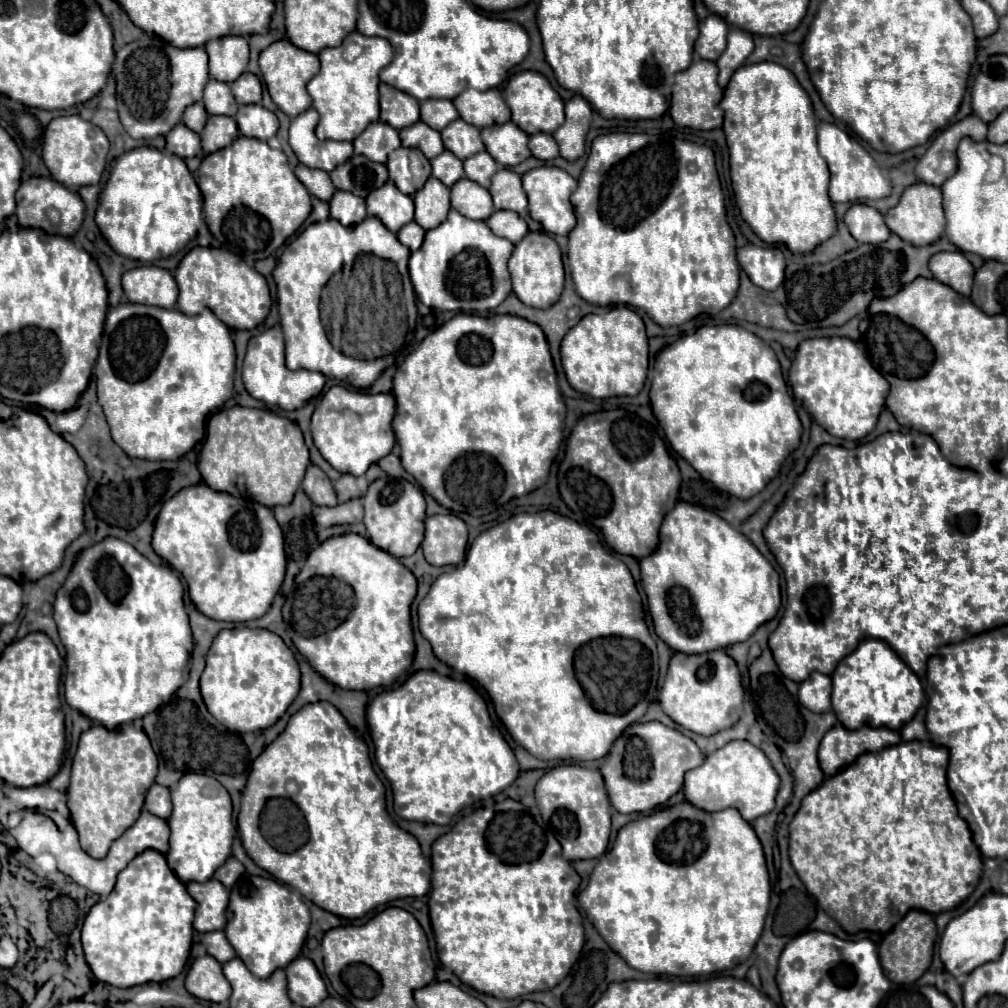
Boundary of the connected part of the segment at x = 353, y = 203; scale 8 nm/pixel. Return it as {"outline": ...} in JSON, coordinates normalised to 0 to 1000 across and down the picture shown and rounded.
{"outline":[[[333,190],[327,198],[327,214],[341,224],[351,224],[363,216],[361,196],[349,194],[349,190]]]}

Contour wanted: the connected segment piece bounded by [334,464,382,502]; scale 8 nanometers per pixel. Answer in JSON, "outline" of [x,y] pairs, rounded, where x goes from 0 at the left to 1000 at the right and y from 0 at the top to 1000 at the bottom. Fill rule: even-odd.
{"outline":[[[369,460],[361,472],[339,470],[337,476],[331,478],[331,486],[335,490],[335,498],[345,498],[347,494],[357,494],[365,486],[365,480],[377,472],[377,462]]]}

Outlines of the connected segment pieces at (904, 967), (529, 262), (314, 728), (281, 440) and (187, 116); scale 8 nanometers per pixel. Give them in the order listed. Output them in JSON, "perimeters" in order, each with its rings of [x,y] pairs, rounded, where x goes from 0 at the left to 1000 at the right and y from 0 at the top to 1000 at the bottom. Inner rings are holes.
{"perimeters":[[[[905,903],[901,905],[885,925],[881,925],[873,937],[873,954],[877,960],[877,966],[881,972],[891,974],[891,976],[903,976],[909,974],[923,958],[925,954],[925,944],[927,944],[927,935],[929,935],[929,917],[925,907],[915,905],[915,903]]],[[[526,230],[520,234],[516,242],[510,244],[510,250],[504,260],[504,268],[508,274],[510,292],[528,306],[546,306],[554,300],[558,286],[560,286],[560,264],[558,264],[558,250],[550,236],[540,230]]],[[[313,696],[296,704],[288,712],[284,724],[252,754],[246,778],[240,786],[236,821],[244,847],[260,863],[296,883],[302,891],[310,893],[319,903],[333,909],[347,913],[359,911],[377,897],[405,889],[421,889],[427,885],[427,853],[421,851],[415,833],[395,821],[385,810],[381,778],[373,772],[373,766],[365,752],[365,740],[347,726],[341,710],[327,696]],[[302,812],[306,813],[308,831],[300,841],[296,841],[296,817],[302,817]]],[[[240,403],[218,407],[208,413],[204,438],[196,454],[200,476],[210,486],[230,492],[242,492],[244,488],[266,504],[290,498],[306,460],[306,444],[292,419],[266,411],[264,407]]],[[[194,101],[194,103],[187,105],[185,111],[183,111],[183,123],[187,123],[187,127],[190,127],[196,133],[200,131],[204,119],[206,119],[206,111],[202,111],[200,101]]]]}

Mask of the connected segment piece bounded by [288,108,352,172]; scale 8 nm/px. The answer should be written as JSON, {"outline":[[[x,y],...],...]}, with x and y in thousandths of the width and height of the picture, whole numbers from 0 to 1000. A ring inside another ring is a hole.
{"outline":[[[312,107],[302,113],[290,117],[288,123],[288,145],[298,159],[298,163],[306,167],[315,167],[321,171],[329,171],[333,163],[341,163],[345,155],[349,155],[347,141],[331,141],[331,139],[315,139],[312,127],[315,123],[315,111]]]}

